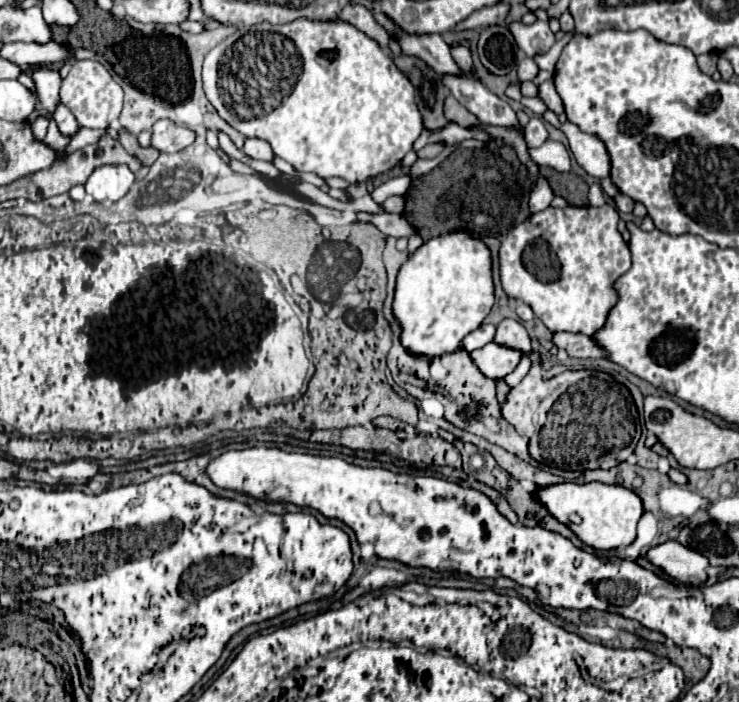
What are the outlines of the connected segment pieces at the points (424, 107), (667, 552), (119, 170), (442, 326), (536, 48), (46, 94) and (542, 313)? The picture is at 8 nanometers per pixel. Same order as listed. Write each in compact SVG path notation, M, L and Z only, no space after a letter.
M398 56L394 58L398 70L412 82L416 88L416 106L422 114L426 130L440 130L448 124L442 108L446 98L446 86L440 76L434 74L420 58L414 56Z
M666 542L666 544L660 544L656 548L650 548L648 550L648 560L662 568L670 578L682 582L682 584L692 584L692 586L700 586L708 580L708 560L678 544L678 542Z
M102 166L86 180L84 190L94 202L116 202L128 194L134 184L134 174L128 166Z
M454 232L428 240L416 250L414 256L410 256L402 264L396 276L392 314L400 326L400 344L406 348L406 352L410 356L426 356L432 360L440 358L442 354L456 352L460 348L462 338L482 324L492 304L494 304L494 284L492 284L490 250L468 232Z
M536 20L532 26L524 26L522 22L514 22L508 26L514 34L518 46L524 50L526 56L534 58L538 54L544 54L554 44L554 34L548 28L548 22Z
M36 68L32 78L36 82L36 92L38 92L38 98L40 98L40 106L52 114L56 110L56 106L60 104L60 98L58 98L58 90L60 90L60 82L62 82L60 74L56 70Z
M604 204L600 208L546 208L538 214L532 214L526 222L508 232L498 250L500 266L500 284L510 298L522 300L528 304L536 318L544 322L550 332L580 332L594 334L604 326L608 310L616 304L618 296L612 288L614 280L620 278L630 268L630 250L622 240L618 228L618 212Z

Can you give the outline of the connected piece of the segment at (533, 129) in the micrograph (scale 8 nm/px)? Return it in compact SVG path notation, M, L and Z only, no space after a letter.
M530 118L530 122L524 126L524 140L528 148L538 148L548 140L548 132L544 128L544 122L540 118Z

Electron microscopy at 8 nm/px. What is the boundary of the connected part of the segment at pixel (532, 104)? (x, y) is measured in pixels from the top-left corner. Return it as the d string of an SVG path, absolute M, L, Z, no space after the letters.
M523 97L521 99L521 103L523 104L523 106L526 106L536 115L542 115L547 110L546 105L538 97L536 98Z

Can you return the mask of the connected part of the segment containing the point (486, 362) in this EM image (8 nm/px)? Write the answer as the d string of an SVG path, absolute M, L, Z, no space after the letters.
M490 342L484 348L470 352L470 358L484 376L496 380L496 378L504 378L516 368L516 364L520 362L520 352Z

